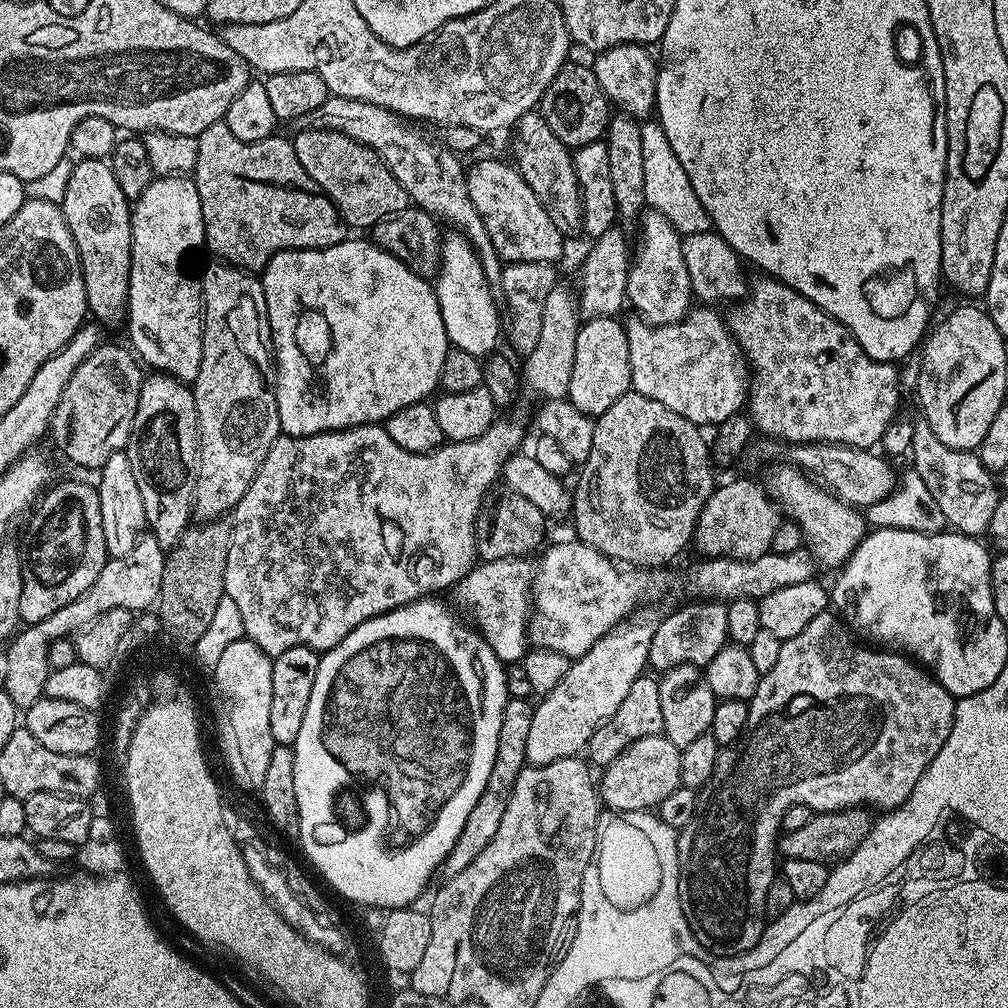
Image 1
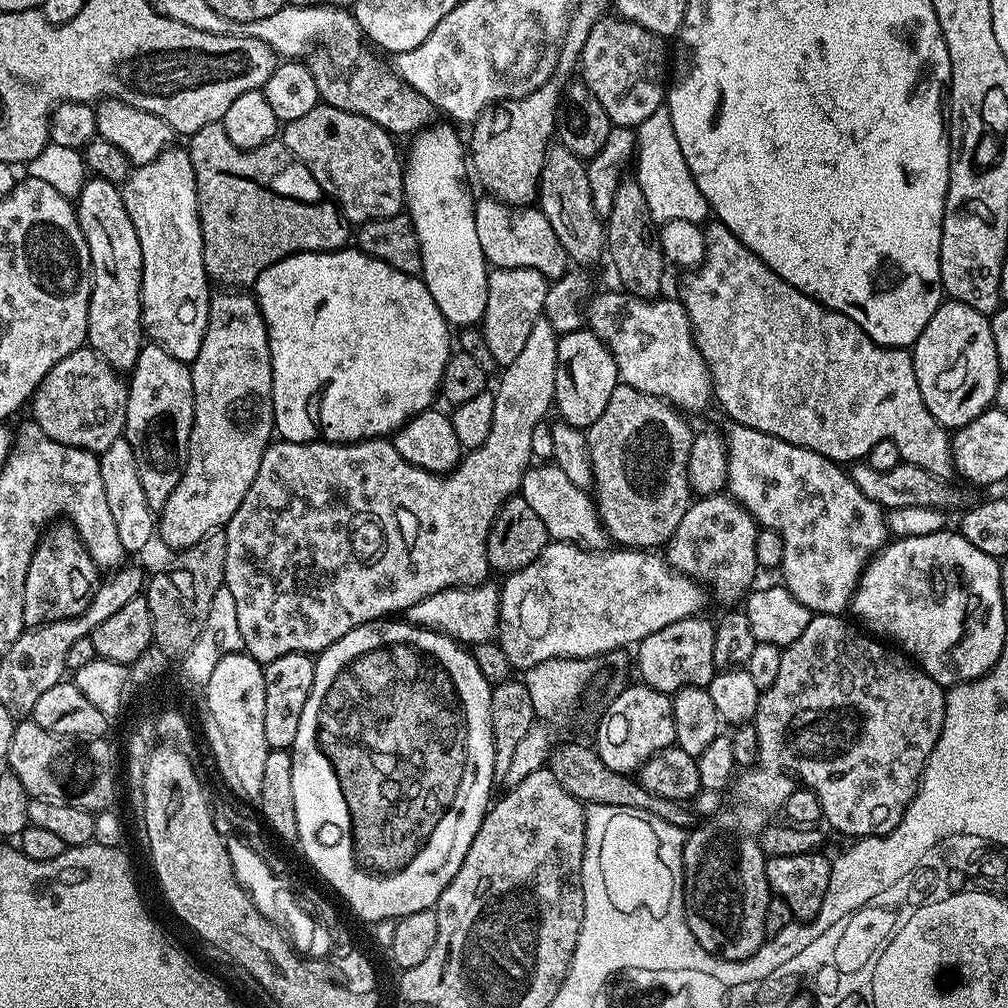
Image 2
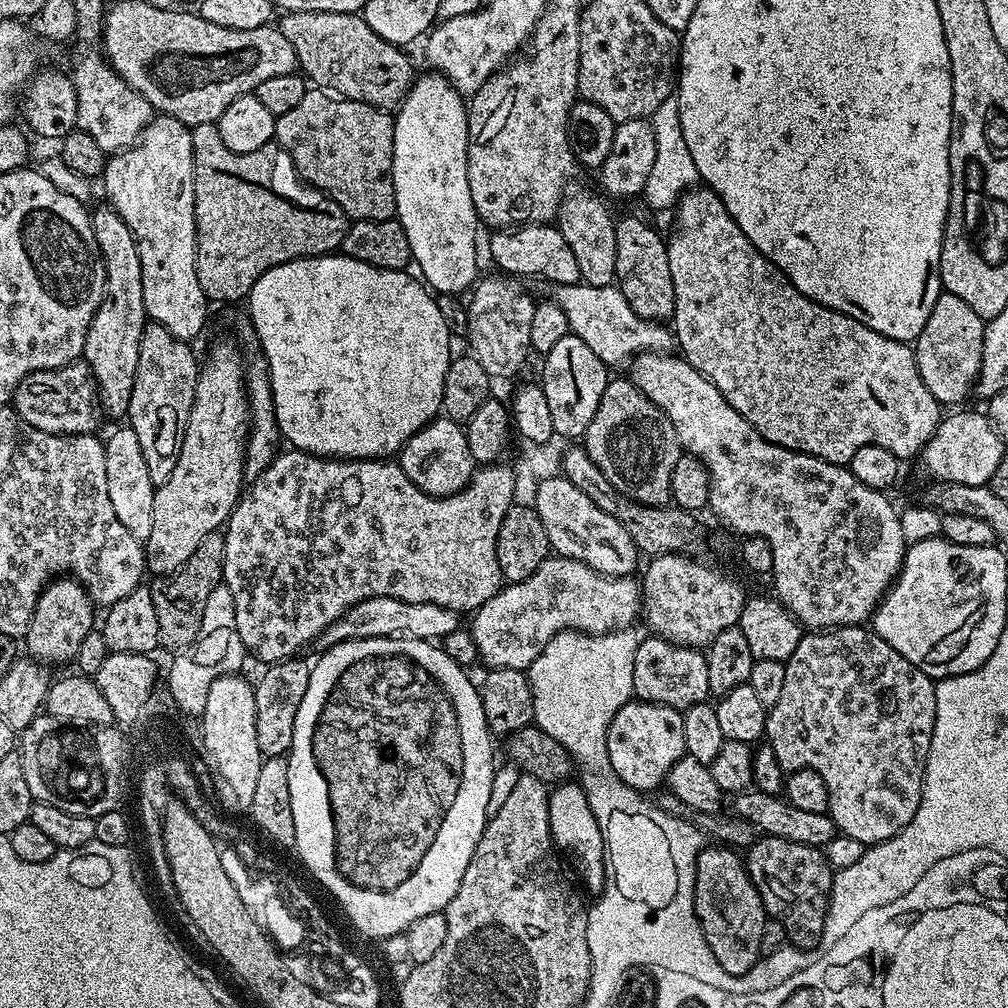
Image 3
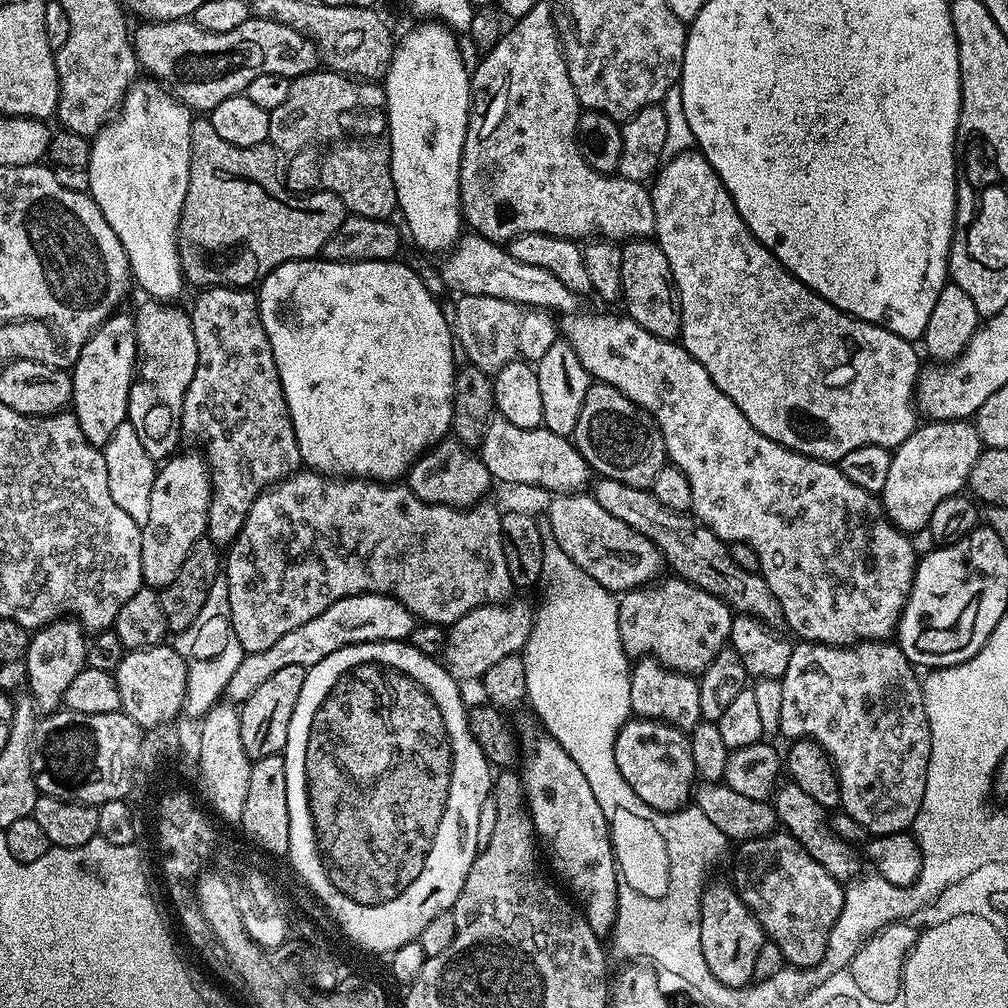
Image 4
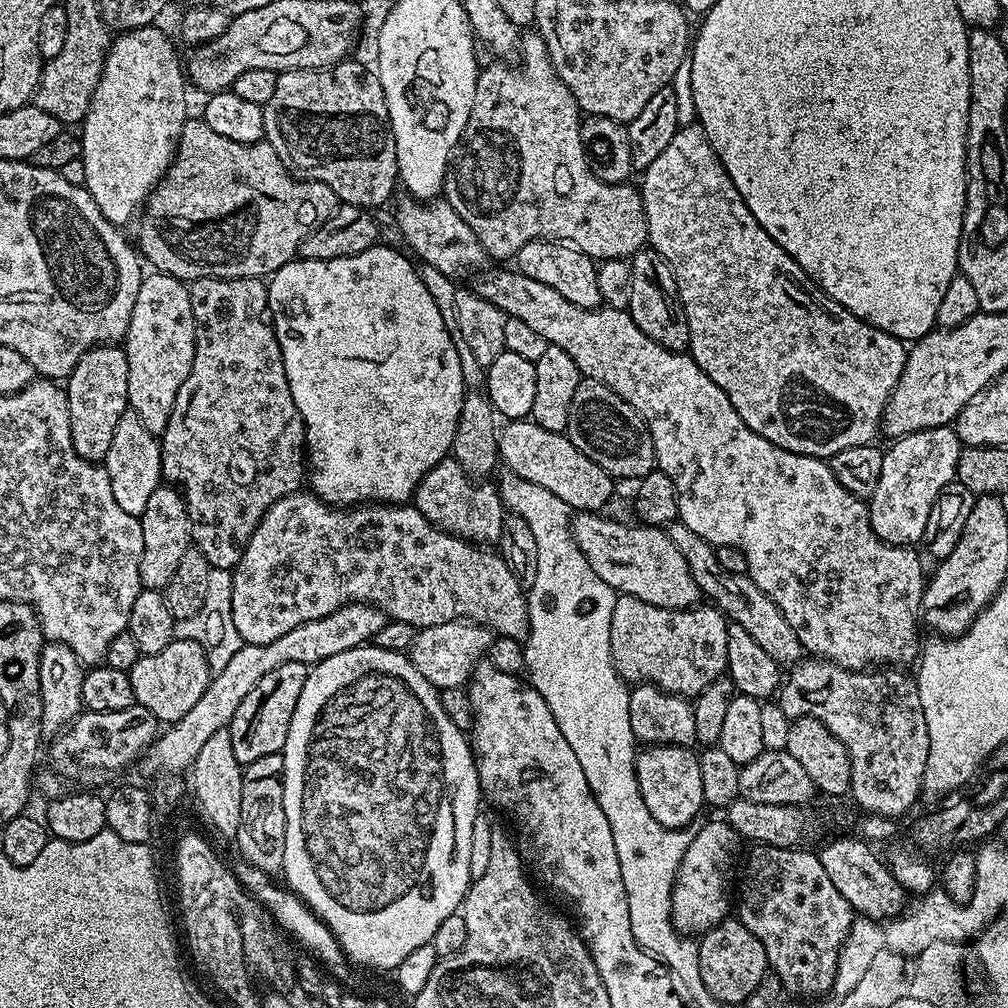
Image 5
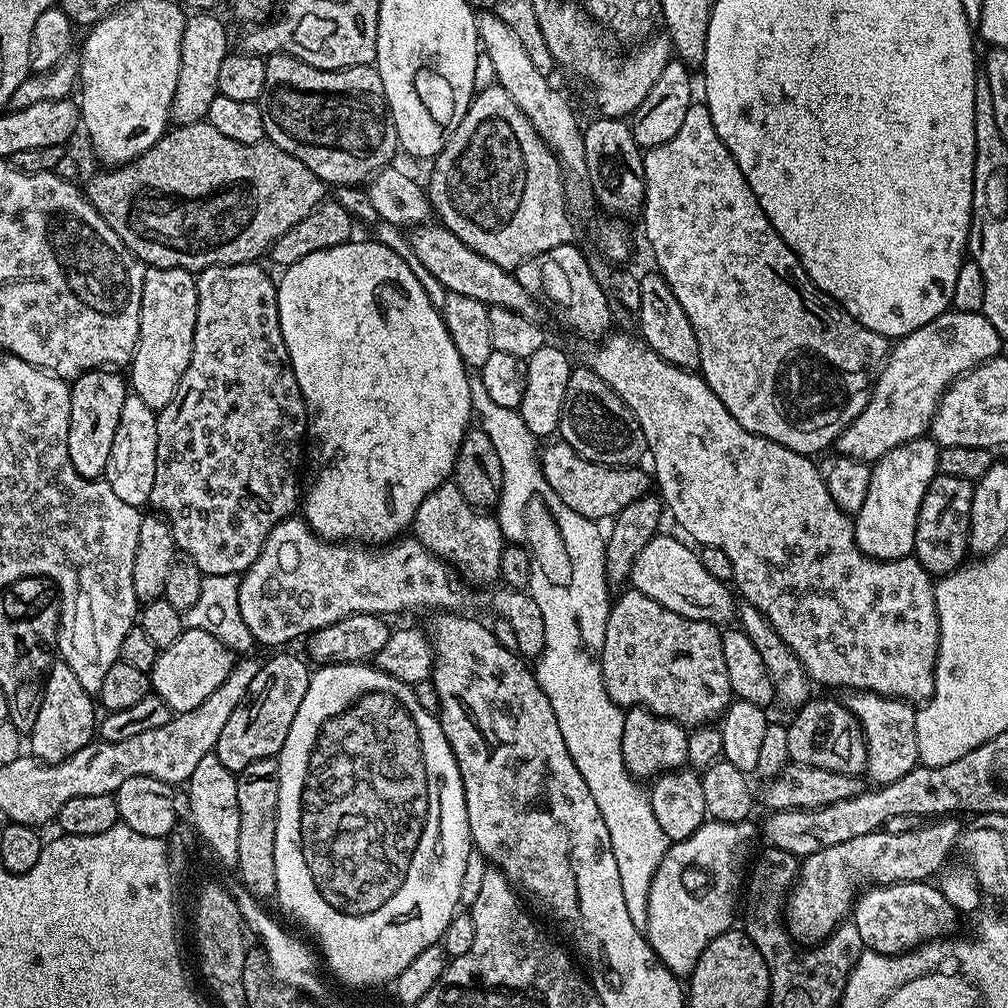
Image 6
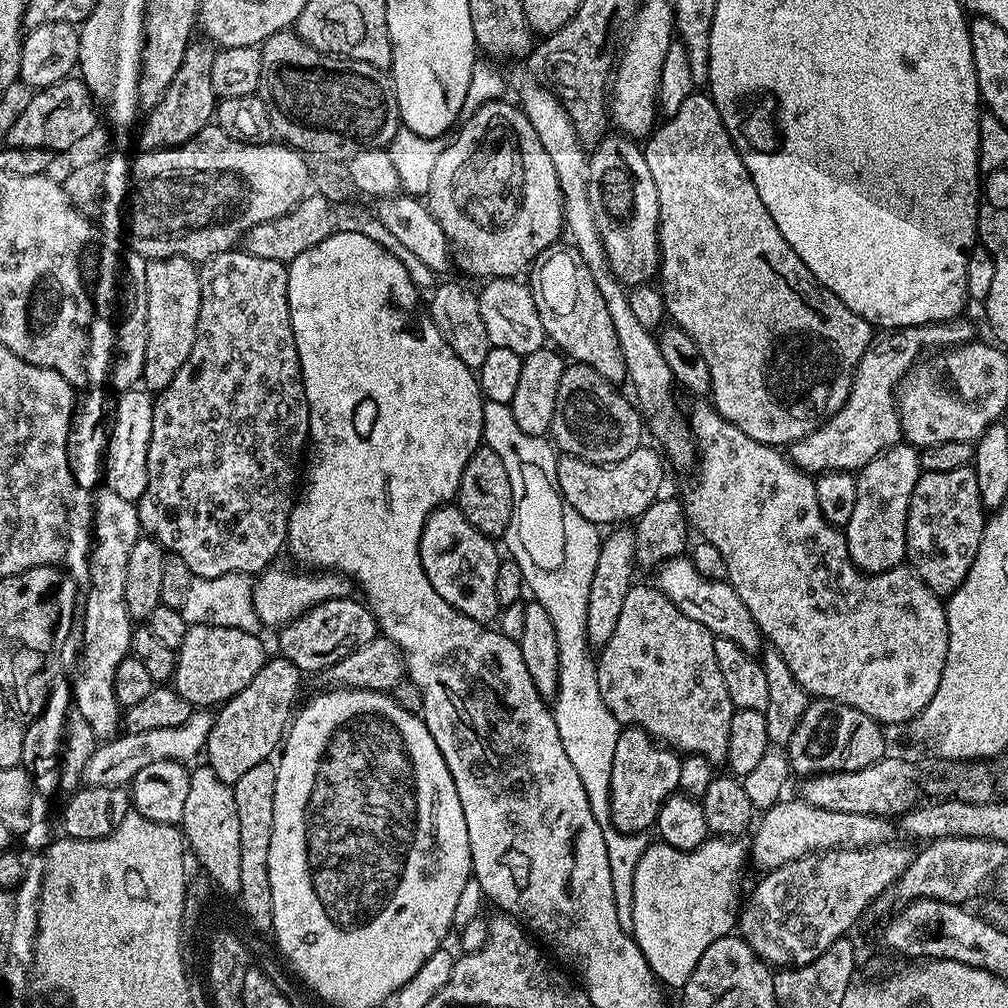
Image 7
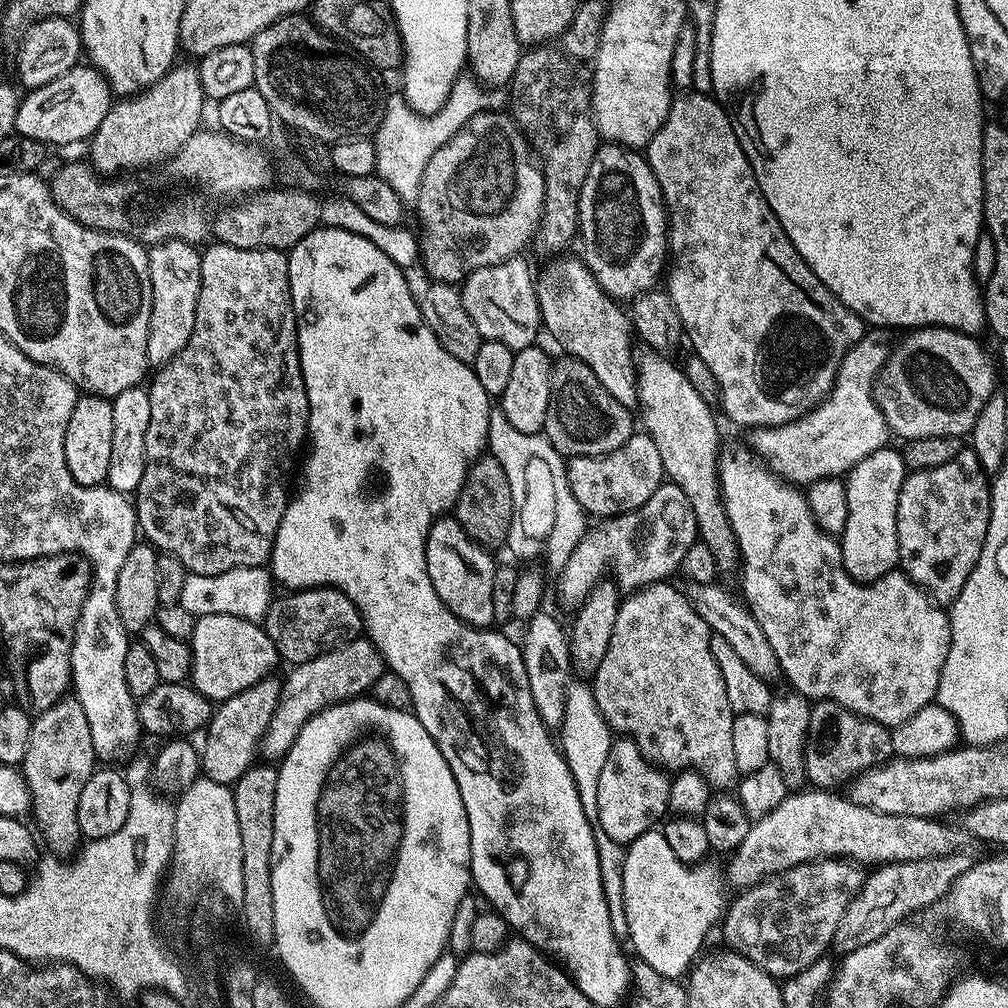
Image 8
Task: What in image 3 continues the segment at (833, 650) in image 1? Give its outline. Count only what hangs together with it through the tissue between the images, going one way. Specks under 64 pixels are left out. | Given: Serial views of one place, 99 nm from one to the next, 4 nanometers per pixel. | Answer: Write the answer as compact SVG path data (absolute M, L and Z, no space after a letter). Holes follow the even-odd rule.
M853 626L851 628L830 628L827 630L812 630L801 635L798 650L790 654L786 661L786 683L782 685L782 694L778 702L768 709L768 721L764 727L766 743L774 750L780 767L785 773L797 772L803 768L814 770L824 776L826 790L830 794L830 806L827 814L832 817L837 829L844 832L852 840L857 840L860 846L871 846L897 836L914 818L920 805L924 789L924 767L930 750L930 742L934 734L934 718L936 717L936 686L932 677L928 676L918 666L914 666L890 642L886 642L879 634L868 626ZM705 846L696 856L694 878L694 910L702 926L702 934L714 950L714 958L729 974L746 974L750 966L760 961L763 924L766 919L764 903L748 876L744 856L727 846Z

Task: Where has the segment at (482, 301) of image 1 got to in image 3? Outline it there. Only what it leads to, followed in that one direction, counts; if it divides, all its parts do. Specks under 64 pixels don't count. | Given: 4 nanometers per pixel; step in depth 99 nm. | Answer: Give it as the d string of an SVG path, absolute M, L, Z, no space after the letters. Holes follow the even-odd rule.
M428 74L432 76L417 75L412 81L412 89L403 104L395 109L392 125L394 126L394 150L392 151L392 181L394 182L394 194L396 198L395 219L399 220L402 230L406 230L406 242L410 242L410 250L415 267L420 267L419 275L423 283L436 294L440 292L464 292L477 283L476 276L476 228L478 229L478 217L474 210L474 198L470 198L470 178L468 177L468 110L465 97L457 92L456 88L444 76Z

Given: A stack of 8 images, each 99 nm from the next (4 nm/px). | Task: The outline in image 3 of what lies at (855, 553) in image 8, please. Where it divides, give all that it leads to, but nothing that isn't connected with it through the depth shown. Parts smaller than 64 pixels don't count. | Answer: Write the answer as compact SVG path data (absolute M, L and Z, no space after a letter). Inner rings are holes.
M956 410L953 416L945 415L940 421L940 425L936 427L936 432L930 438L930 442L926 442L924 451L920 453L919 463L924 463L926 471L932 475L931 479L936 482L945 484L965 484L966 486L982 486L988 484L992 479L994 470L998 468L998 462L1002 462L1002 458L1006 455L1005 437L997 432L996 427L992 425L991 420L983 411L980 412L960 412L964 410Z

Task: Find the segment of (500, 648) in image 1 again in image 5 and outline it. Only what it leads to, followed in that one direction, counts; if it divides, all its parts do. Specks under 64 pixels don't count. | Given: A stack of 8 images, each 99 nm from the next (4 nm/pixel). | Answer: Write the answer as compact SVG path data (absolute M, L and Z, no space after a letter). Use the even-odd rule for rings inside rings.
M347 604L334 614L326 614L326 618L318 618L314 622L302 622L302 626L294 626L294 630L282 634L282 638L274 638L269 644L241 643L238 654L226 662L226 666L209 679L206 690L194 706L181 720L165 727L156 739L148 745L143 753L144 768L148 772L184 772L192 767L194 758L202 750L202 745L207 742L218 730L228 727L234 718L234 710L242 706L242 698L270 674L278 666L286 662L302 662L306 666L321 664L326 658L334 654L351 652L353 648L367 645L382 630L386 622L384 611L375 608L373 604Z

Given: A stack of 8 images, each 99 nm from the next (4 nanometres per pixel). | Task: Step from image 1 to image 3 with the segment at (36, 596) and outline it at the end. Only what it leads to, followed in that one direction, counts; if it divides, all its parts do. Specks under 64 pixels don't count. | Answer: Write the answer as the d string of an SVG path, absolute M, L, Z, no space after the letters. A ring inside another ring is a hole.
M56 578L41 591L38 602L34 606L34 614L30 618L28 632L22 638L28 643L27 655L31 659L45 665L64 664L75 661L78 646L86 639L86 634L94 626L92 620L94 605L83 584L75 578Z

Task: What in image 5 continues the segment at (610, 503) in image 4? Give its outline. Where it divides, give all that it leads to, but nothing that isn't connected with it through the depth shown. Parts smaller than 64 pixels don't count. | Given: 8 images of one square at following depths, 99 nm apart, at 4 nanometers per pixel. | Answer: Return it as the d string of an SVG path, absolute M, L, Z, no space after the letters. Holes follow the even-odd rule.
M672 522L667 525L666 531L678 546L679 553L686 558L690 574L694 576L701 593L707 598L709 596L712 599L709 601L719 608L731 623L742 626L742 630L746 630L746 634L750 634L750 638L754 638L754 642L758 642L758 646L762 646L762 650L766 650L766 654L770 654L770 658L774 658L774 662L779 664L781 669L791 669L792 665L805 659L802 642L798 642L794 626L786 622L786 614L782 614L775 602L762 590L758 590L758 586L747 574L730 574L730 570L725 570L718 563L715 547L698 538L698 534L690 530L690 526Z

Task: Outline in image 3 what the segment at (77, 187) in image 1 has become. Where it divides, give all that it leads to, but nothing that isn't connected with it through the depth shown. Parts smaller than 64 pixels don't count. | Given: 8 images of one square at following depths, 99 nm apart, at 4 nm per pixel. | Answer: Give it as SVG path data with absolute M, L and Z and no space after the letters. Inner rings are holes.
M93 207L90 215L106 270L104 297L88 327L82 360L96 379L103 415L124 418L128 415L130 394L134 390L134 374L138 370L138 346L142 342L142 330L146 323L142 298L142 262L130 226L126 226L115 208L103 207Z

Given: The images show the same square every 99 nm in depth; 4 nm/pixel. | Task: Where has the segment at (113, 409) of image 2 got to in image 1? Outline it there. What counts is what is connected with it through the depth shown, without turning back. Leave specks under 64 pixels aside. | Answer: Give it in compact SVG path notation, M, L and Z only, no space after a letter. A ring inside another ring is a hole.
M111 342L95 348L66 382L66 390L62 390L52 415L51 439L56 439L66 459L84 468L99 470L112 455L128 447L145 373L140 372L137 357L124 348Z

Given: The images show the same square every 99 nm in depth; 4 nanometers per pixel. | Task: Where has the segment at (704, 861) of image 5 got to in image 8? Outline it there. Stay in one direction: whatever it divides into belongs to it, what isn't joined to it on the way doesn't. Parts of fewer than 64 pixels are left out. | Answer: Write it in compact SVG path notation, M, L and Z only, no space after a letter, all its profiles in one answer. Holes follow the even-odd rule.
M653 830L644 832L641 836L633 840L627 845L624 854L624 869L622 870L622 898L624 899L624 913L626 914L626 926L628 927L627 939L632 940L632 944L636 947L636 952L643 963L649 964L654 970L658 970L658 974L662 974L671 980L680 980L693 967L694 961L701 955L700 947L704 944L704 935L712 928L712 923L719 921L722 916L722 909L725 907L725 900L720 898L720 888L716 885L716 880L708 872L703 872L703 867L689 866L683 864L674 854L674 850L670 850L670 846L666 843L663 831Z

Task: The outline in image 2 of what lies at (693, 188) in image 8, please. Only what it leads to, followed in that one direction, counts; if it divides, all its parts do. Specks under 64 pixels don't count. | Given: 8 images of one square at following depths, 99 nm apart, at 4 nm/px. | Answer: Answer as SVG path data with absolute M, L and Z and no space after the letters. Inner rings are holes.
M712 222L712 225L704 228L704 260L699 266L683 273L684 281L680 284L678 299L684 305L686 314L692 323L692 334L696 338L696 345L702 354L702 358L708 367L708 373L712 376L712 391L715 403L720 403L724 407L724 412L729 417L729 421L750 426L754 430L762 430L762 434L770 434L774 438L782 438L782 442L790 442L794 446L802 446L806 450L814 450L814 454L822 454L826 458L835 460L837 464L844 466L849 462L860 462L867 457L868 452L878 442L892 440L894 446L898 446L900 459L905 464L913 464L922 470L926 470L934 476L948 478L953 475L952 466L952 442L949 429L941 426L926 410L926 402L922 402L922 390L918 390L918 378L914 374L914 362L911 351L903 348L884 348L881 344L876 344L846 314L835 312L819 304L816 300L811 300L806 294L802 294L790 282L786 282L758 254L751 252L746 245L731 230L722 223Z

